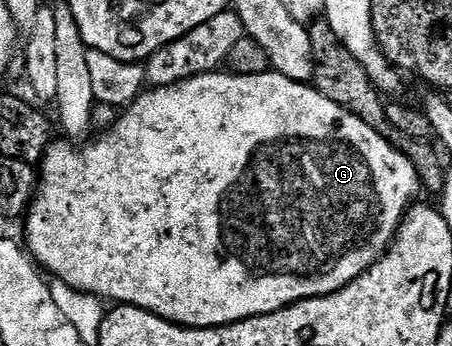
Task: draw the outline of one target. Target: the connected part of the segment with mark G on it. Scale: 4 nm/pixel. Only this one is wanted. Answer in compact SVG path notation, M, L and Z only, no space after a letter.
M210 72L204 74L193 75L191 78L181 79L180 82L171 83L168 86L156 86L147 88L130 105L122 111L123 114L96 142L84 141L83 147L78 150L78 145L72 144L70 141L59 140L52 141L41 157L41 164L37 170L37 185L35 194L32 198L29 209L26 211L27 218L27 242L26 249L29 251L30 257L48 275L54 276L56 279L63 281L65 284L74 289L82 290L87 294L93 294L100 300L112 298L112 303L122 304L125 306L136 306L142 310L148 310L150 314L155 314L159 318L163 318L167 322L173 322L177 326L190 326L192 330L204 330L210 326L232 326L235 322L244 322L247 318L256 318L262 314L272 314L281 308L291 306L295 302L300 302L306 298L320 298L326 294L341 289L352 282L356 276L363 274L378 259L384 249L384 243L375 242L375 238L390 239L398 229L400 222L403 220L404 214L407 212L408 206L412 205L415 193L420 193L421 183L419 175L415 171L415 165L407 159L406 153L402 149L395 150L395 146L391 142L386 142L378 133L376 127L365 124L365 120L361 120L357 116L353 116L353 112L349 112L345 108L341 108L337 104L333 104L333 100L329 100L325 96L321 96L321 92L316 90L314 85L305 82L294 82L289 80L289 76L268 72L265 74L237 74L234 72Z

